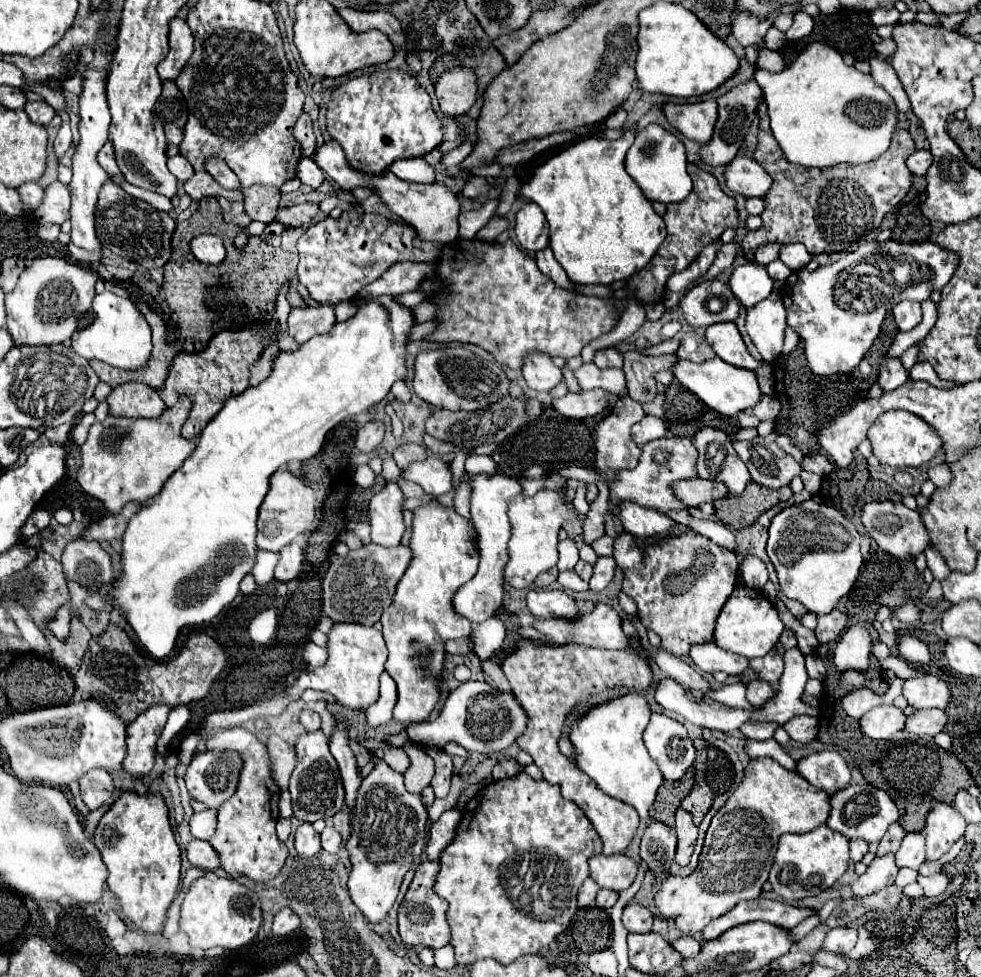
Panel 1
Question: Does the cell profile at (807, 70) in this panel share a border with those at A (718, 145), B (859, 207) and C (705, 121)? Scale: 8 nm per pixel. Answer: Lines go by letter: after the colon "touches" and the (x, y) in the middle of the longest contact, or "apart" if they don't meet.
A: touches (760, 88)
B: touches (815, 166)
C: apart

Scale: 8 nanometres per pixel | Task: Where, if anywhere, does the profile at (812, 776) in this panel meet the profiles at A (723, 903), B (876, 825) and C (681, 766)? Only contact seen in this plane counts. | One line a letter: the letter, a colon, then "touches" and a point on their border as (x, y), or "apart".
A: touches (812, 784)
B: touches (840, 789)
C: apart

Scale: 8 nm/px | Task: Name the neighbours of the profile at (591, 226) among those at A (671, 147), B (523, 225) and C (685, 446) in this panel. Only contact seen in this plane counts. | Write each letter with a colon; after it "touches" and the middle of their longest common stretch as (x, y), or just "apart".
A: touches (630, 174)
B: touches (545, 217)
C: apart

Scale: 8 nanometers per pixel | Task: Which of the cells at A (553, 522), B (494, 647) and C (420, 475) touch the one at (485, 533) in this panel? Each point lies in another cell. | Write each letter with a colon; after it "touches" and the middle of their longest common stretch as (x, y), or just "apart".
A: touches (510, 535)
B: touches (485, 620)
C: apart

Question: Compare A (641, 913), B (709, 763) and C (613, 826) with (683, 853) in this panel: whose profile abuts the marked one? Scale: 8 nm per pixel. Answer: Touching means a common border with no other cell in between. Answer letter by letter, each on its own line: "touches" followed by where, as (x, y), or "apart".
A: apart
B: touches (690, 814)
C: apart

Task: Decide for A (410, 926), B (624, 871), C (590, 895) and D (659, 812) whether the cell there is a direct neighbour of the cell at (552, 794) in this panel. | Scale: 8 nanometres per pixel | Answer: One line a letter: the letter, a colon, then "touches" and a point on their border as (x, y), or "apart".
A: touches (444, 900)
B: touches (588, 862)
C: touches (578, 889)
D: apart

